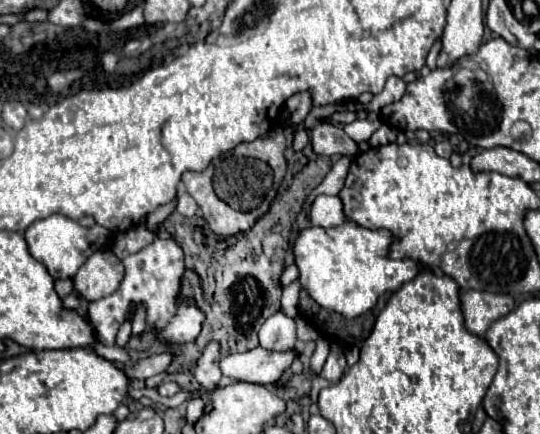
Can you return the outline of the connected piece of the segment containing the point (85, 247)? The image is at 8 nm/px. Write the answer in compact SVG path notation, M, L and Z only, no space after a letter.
M54 213L50 217L42 219L42 221L32 223L26 229L24 235L26 235L26 241L28 241L28 247L30 247L32 257L38 259L48 269L48 273L54 279L72 279L74 273L84 265L86 253L90 255L90 253L98 251L100 249L100 241L102 241L102 247L106 247L108 245L108 239L112 237L112 231L108 231L108 229L104 229L100 225L82 227L74 219L64 217L60 213Z

